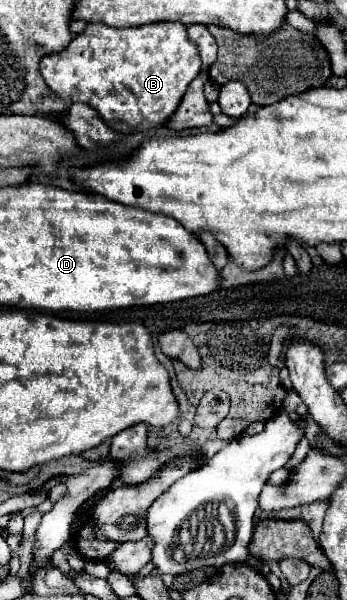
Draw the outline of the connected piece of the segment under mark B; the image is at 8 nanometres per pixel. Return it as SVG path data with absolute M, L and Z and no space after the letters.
M89 23L83 33L79 33L67 49L61 53L51 53L41 59L41 75L45 83L65 101L87 103L97 109L105 123L119 133L141 133L149 129L159 129L177 111L187 87L201 71L201 59L197 47L187 37L187 27L181 23L149 23L131 29L113 29L101 23Z

